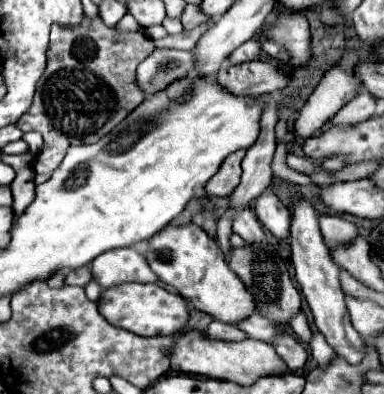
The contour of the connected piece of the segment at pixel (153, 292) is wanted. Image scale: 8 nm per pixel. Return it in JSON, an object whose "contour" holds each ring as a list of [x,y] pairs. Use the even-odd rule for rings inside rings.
{"contour":[[[129,283],[129,285],[115,285],[113,289],[103,289],[97,301],[101,315],[121,329],[129,329],[131,333],[153,337],[153,335],[175,335],[179,333],[187,319],[187,301],[181,295],[173,295],[157,283]]]}

